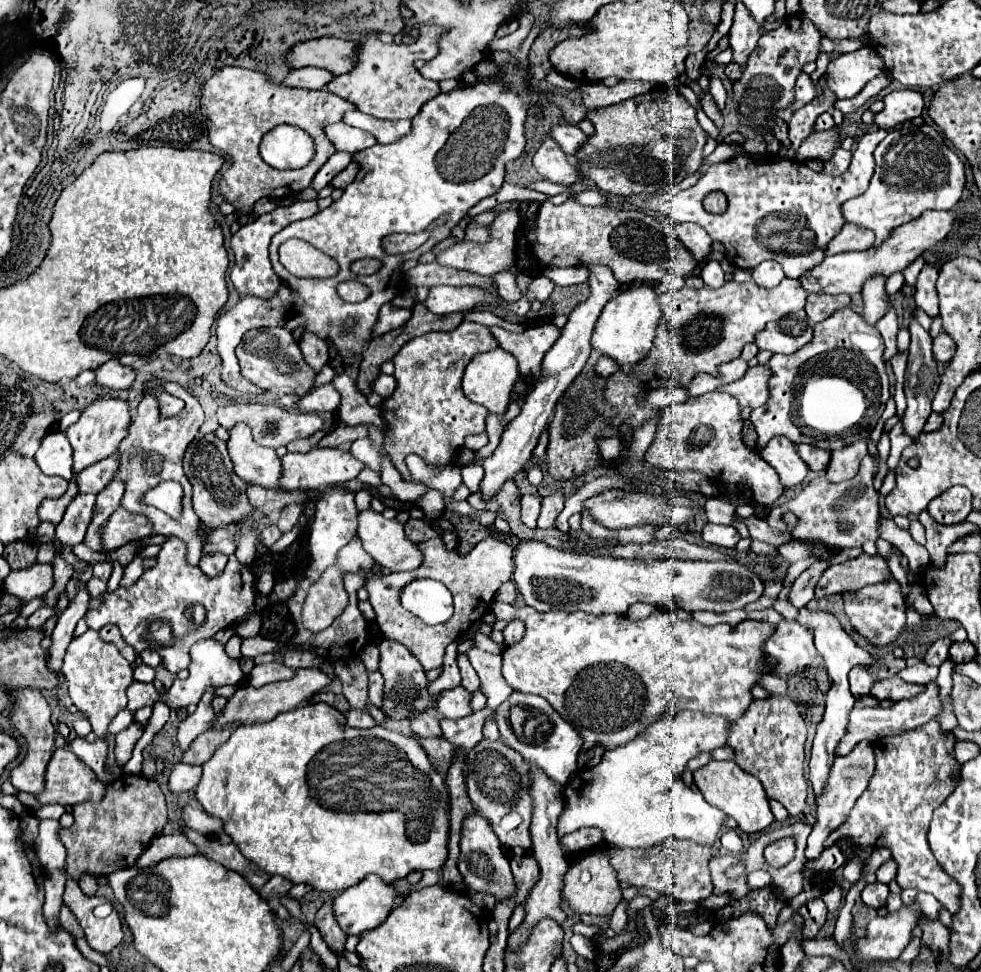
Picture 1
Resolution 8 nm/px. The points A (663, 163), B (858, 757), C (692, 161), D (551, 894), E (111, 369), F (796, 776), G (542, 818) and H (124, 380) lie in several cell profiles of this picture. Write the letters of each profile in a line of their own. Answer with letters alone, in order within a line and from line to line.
A C
B
D G
E H
F

